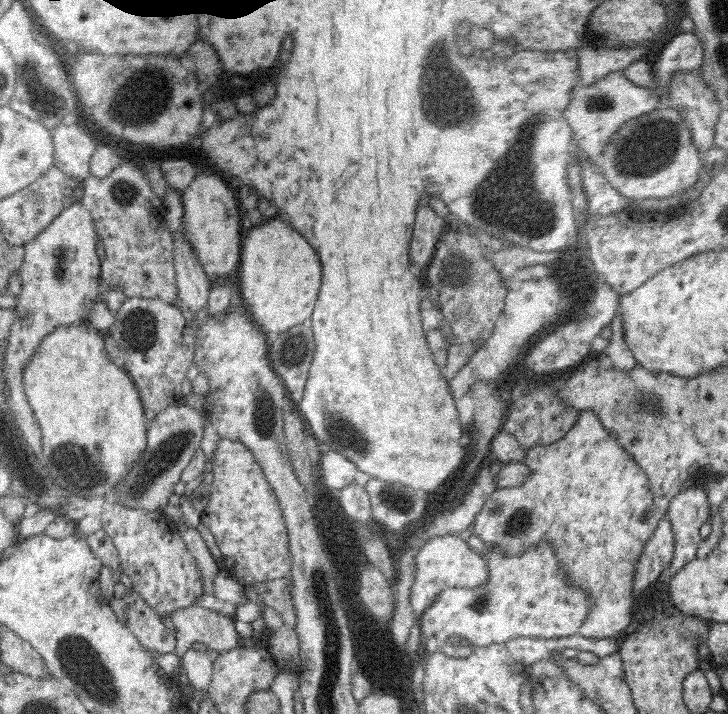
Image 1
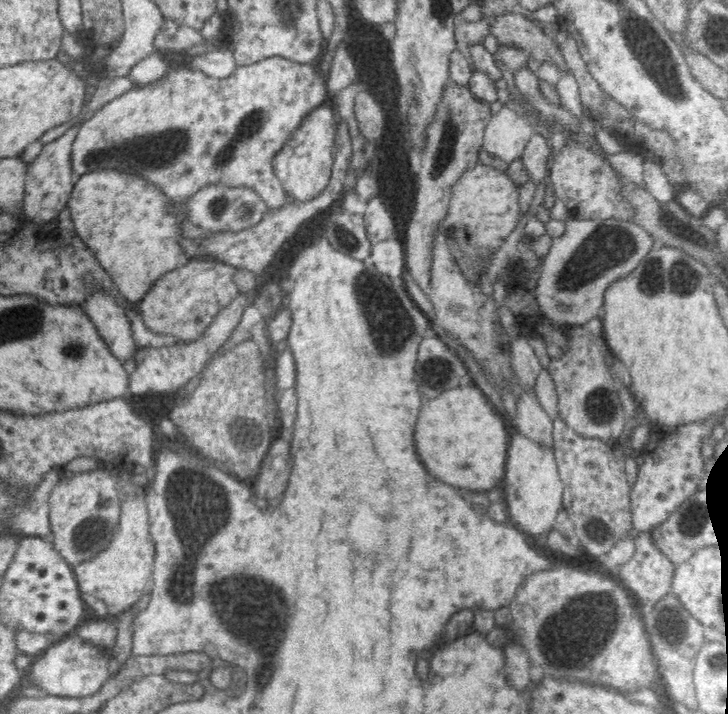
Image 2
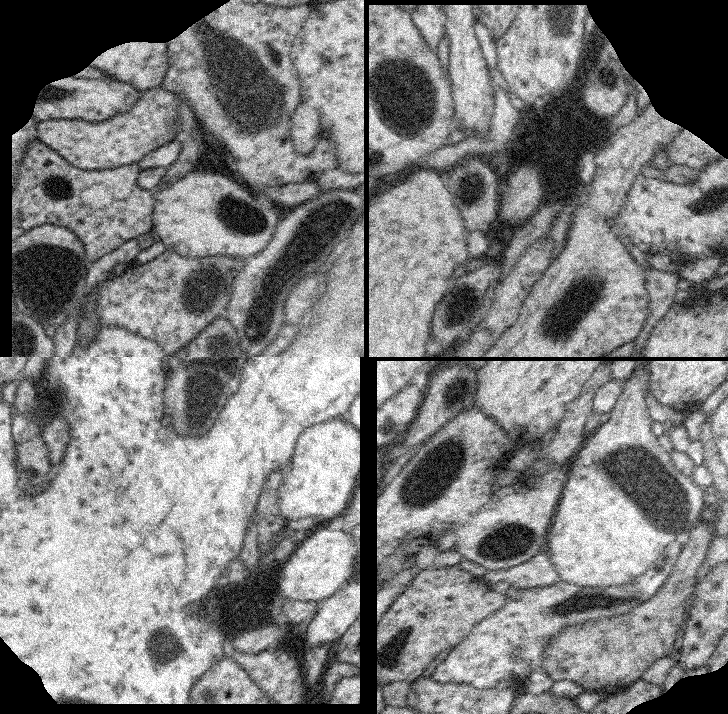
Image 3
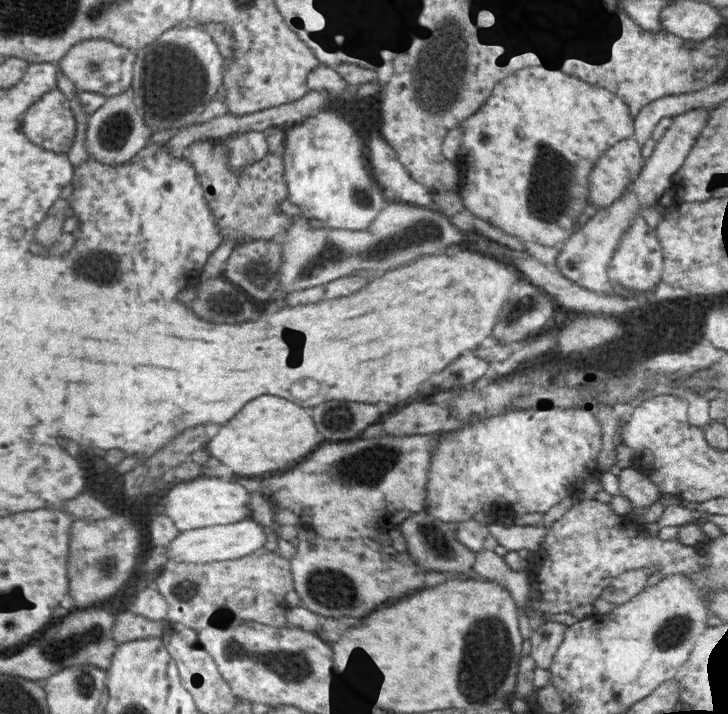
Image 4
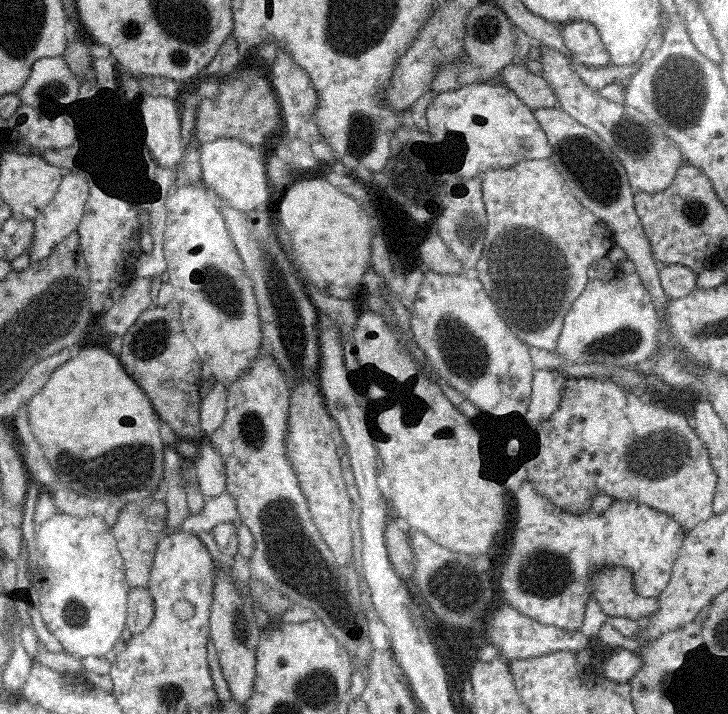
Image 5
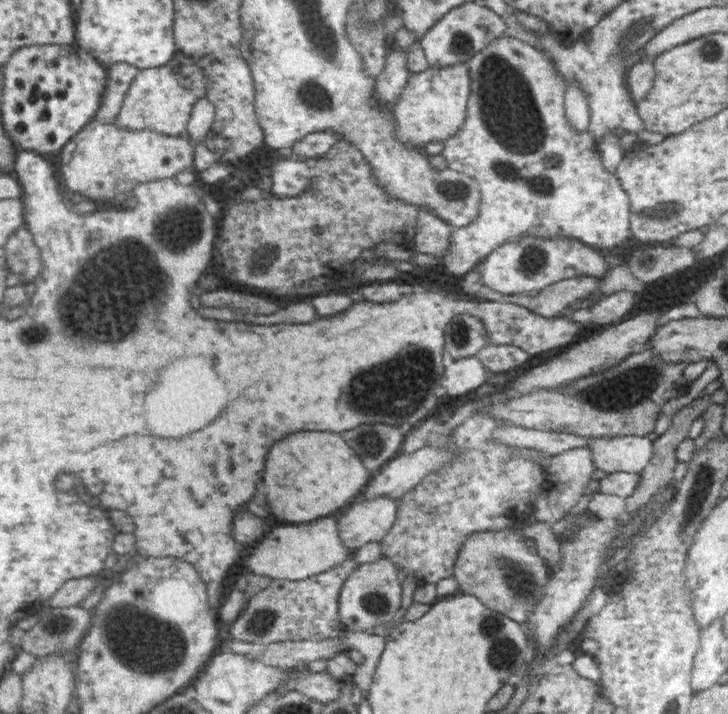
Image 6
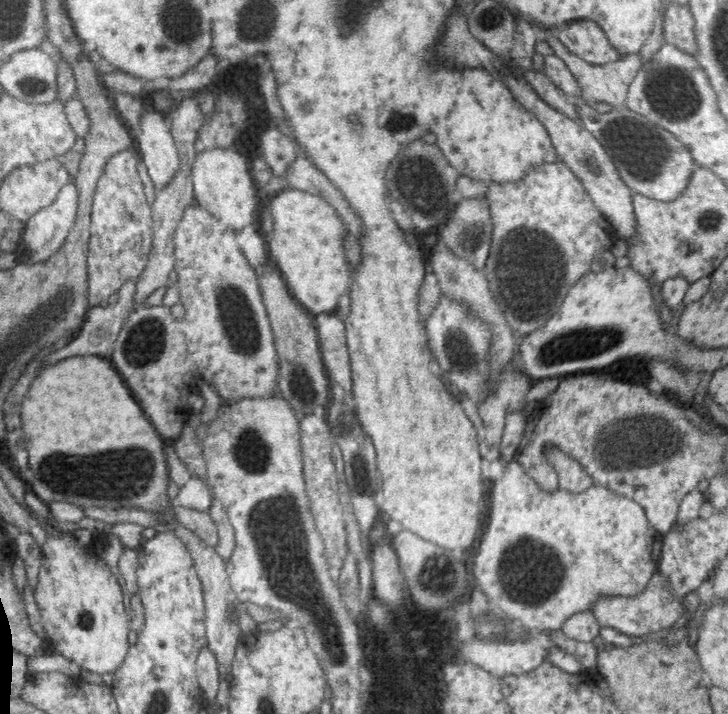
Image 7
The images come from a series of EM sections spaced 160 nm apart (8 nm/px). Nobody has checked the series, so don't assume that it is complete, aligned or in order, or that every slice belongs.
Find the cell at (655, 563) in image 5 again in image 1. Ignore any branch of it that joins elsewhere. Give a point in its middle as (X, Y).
(579, 489)

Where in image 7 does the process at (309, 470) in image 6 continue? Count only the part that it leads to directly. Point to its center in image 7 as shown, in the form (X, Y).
(307, 246)

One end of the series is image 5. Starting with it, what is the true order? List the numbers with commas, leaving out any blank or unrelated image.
5, 7, 3, 4, 1, 2, 6

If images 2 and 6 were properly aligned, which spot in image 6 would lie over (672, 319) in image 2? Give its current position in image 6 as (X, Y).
(468, 652)

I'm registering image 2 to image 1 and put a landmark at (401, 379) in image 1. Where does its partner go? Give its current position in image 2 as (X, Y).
(320, 342)

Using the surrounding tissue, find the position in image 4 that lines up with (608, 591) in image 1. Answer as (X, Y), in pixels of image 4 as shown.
(596, 117)

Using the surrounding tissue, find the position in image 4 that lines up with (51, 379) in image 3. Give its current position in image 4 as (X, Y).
(113, 189)

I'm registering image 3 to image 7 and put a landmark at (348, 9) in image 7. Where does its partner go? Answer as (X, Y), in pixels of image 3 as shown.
(110, 578)

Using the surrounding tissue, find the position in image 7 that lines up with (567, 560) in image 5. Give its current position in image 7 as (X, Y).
(554, 566)

